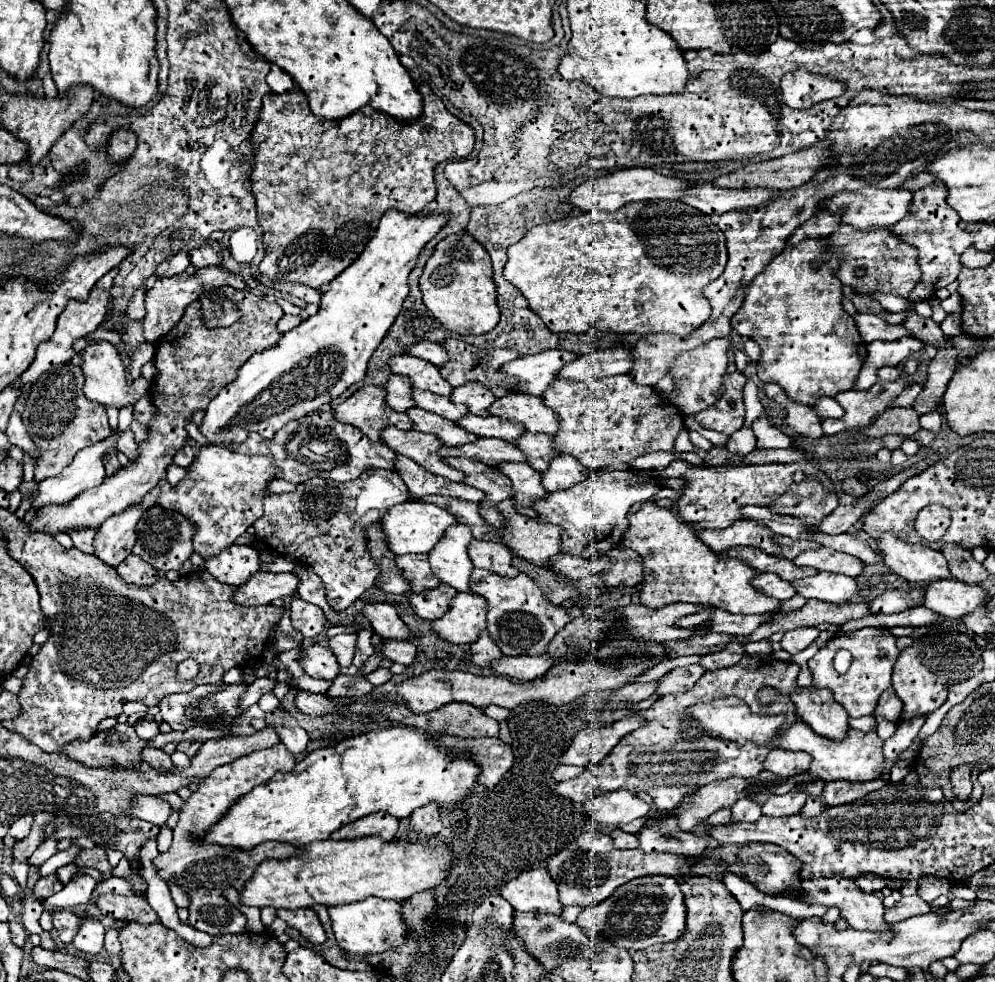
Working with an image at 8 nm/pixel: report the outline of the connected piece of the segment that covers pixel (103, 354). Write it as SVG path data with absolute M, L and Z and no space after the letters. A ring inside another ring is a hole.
M107 341L93 343L83 351L81 357L83 357L81 369L85 373L83 391L85 391L87 399L91 399L103 407L123 409L127 405L135 405L143 395L149 393L149 381L145 381L145 379L137 379L133 383L127 381L127 371L125 371L125 365L121 361L121 355L117 353L117 349L111 343L107 343Z

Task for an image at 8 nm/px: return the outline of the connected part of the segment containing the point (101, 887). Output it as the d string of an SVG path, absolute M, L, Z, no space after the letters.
M109 877L105 881L99 881L97 887L93 889L89 905L97 905L97 897L105 893L119 893L119 895L137 895L133 893L133 887L129 887L129 881L123 877Z

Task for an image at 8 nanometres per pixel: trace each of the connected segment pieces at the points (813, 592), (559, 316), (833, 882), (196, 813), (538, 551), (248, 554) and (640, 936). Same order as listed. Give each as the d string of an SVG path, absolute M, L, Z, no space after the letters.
M827 571L793 581L793 585L801 597L829 601L829 603L847 603L849 597L859 591L857 579L847 575L833 575Z
M649 201L649 203L627 203L619 211L607 213L607 211L595 211L595 213L581 213L563 217L559 221L543 223L527 231L527 235L517 243L511 245L507 251L507 265L503 269L503 277L511 281L529 301L529 307L541 317L541 321L547 325L553 333L587 333L591 327L599 327L601 331L611 333L635 333L635 335L649 335L649 333L675 333L681 337L687 337L693 329L701 327L705 319L709 317L709 301L703 295L703 287L711 281L715 281L725 265L727 265L727 247L725 247L725 235L713 225L713 219L709 215L701 215L701 211L689 207L681 201Z
M821 877L821 879L803 879L801 881L801 887L799 887L803 893L805 893L805 901L813 903L813 905L825 905L825 907L839 907L841 909L841 917L847 919L849 927L853 929L865 929L865 931L889 931L889 923L883 919L885 915L885 907L883 907L883 901L875 895L867 895L863 891L859 891L857 883L851 881L851 879L843 879L843 877Z
M277 743L275 747L269 747L265 751L255 751L253 755L245 755L241 759L235 759L235 763L221 765L207 779L199 783L199 789L185 801L181 813L179 813L179 823L173 829L173 845L169 847L167 853L161 853L155 859L155 867L159 869L159 875L171 883L171 879L177 881L183 889L195 889L195 887L207 887L207 889L227 889L235 887L241 891L241 887L247 883L247 879L253 875L257 865L265 859L289 859L293 855L299 855L301 849L291 845L291 843L277 843L277 841L267 841L261 843L249 851L241 851L237 847L221 847L213 843L205 843L203 835L213 827L215 823L221 821L221 817L227 815L229 807L237 803L243 795L247 795L255 785L265 783L271 779L277 771L287 773L293 769L297 759L285 751L283 743Z
M505 499L497 505L497 509L507 521L503 527L503 543L513 555L535 565L549 565L549 559L561 553L561 527L521 515L513 499Z
M231 545L221 551L217 557L211 557L205 569L227 585L241 585L247 583L261 567L259 551L251 545Z
M647 875L641 879L633 879L621 885L605 903L587 907L577 923L587 931L589 937L603 935L611 939L617 947L639 951L651 947L655 943L677 941L685 931L685 903L683 893L679 889L679 881L675 877L663 875Z

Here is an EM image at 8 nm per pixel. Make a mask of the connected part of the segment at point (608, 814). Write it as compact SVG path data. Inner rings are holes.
M609 791L605 795L593 795L585 803L585 811L603 825L619 827L621 823L631 823L649 815L651 805L643 803L631 791Z

